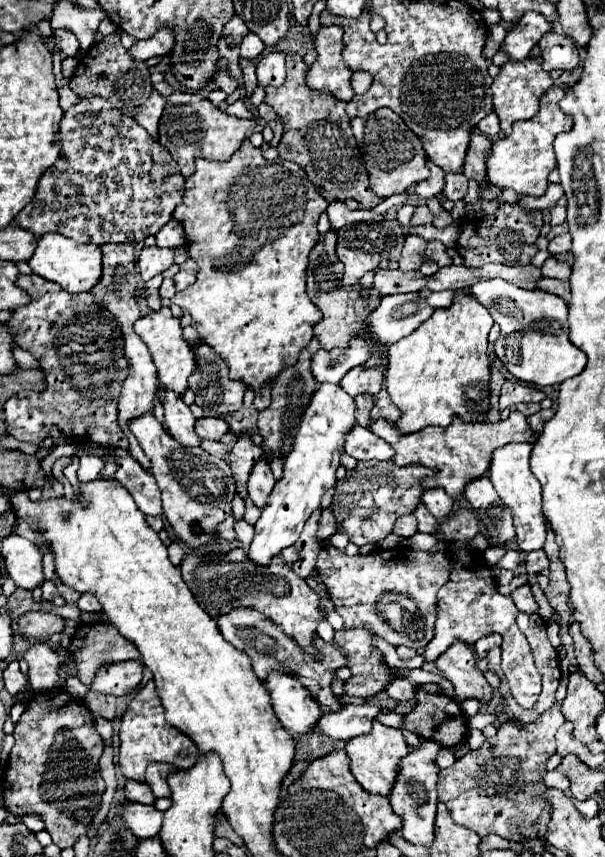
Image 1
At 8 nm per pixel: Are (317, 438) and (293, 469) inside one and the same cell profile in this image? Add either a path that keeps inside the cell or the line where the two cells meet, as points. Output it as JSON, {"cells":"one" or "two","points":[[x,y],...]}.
{"cells":"one","points":[[297,472]]}

